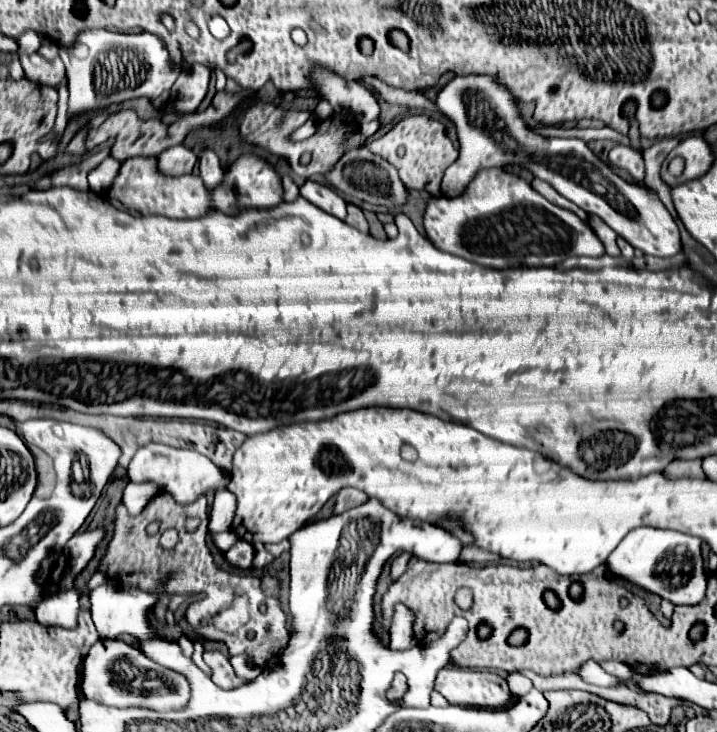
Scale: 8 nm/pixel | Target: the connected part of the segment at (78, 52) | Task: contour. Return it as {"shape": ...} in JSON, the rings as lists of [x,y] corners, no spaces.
{"shape":[[[89,29],[81,31],[77,35],[75,43],[71,47],[61,47],[59,55],[65,63],[67,71],[67,87],[69,87],[69,115],[77,115],[81,111],[89,109],[101,109],[113,103],[123,103],[135,97],[149,97],[155,99],[163,91],[169,91],[182,72],[182,65],[175,64],[169,57],[169,51],[163,43],[161,37],[153,33],[115,33],[115,31],[105,31],[105,29]]]}

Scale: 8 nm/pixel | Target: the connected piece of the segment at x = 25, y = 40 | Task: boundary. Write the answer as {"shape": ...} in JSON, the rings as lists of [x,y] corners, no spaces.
{"shape":[[[25,31],[25,33],[17,39],[19,51],[21,51],[21,53],[35,53],[35,51],[41,47],[41,41],[43,41],[43,37],[37,35],[37,31]]]}

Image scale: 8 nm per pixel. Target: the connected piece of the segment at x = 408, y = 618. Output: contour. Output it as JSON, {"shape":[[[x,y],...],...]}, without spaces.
{"shape":[[[397,603],[395,605],[395,613],[391,619],[391,627],[389,627],[389,635],[391,635],[391,649],[411,649],[413,647],[413,623],[415,623],[415,615],[411,613],[409,607]]]}

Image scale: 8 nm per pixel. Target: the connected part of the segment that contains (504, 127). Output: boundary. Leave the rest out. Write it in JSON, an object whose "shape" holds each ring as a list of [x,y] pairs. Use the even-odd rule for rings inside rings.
{"shape":[[[455,75],[435,97],[435,105],[441,113],[445,113],[457,127],[459,135],[459,159],[445,171],[441,189],[445,197],[457,197],[465,193],[465,187],[473,181],[473,175],[477,175],[479,169],[489,169],[489,167],[505,167],[505,165],[521,165],[527,171],[533,173],[533,177],[547,181],[559,195],[565,199],[573,201],[577,207],[581,207],[587,215],[597,215],[603,219],[619,237],[623,237],[629,245],[635,249],[643,251],[645,255],[653,257],[673,257],[681,251],[681,241],[679,241],[679,229],[665,209],[665,205],[659,201],[657,193],[651,189],[643,189],[635,183],[623,181],[619,175],[611,171],[607,163],[603,163],[581,139],[547,139],[535,131],[531,131],[517,107],[515,95],[499,83],[491,75],[467,75],[459,77]]]}

